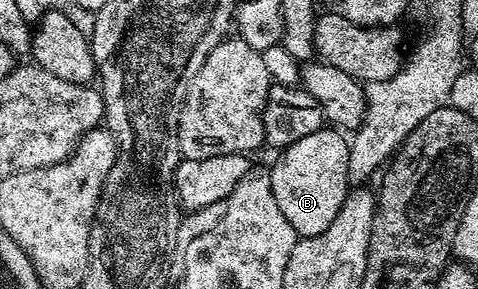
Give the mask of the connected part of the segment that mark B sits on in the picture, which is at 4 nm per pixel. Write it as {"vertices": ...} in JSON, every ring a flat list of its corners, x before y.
{"vertices":[[325,128,302,136,302,140,279,151,277,158,280,159,271,163,270,184,274,188,274,200,278,200,282,216,290,220,290,228,294,228,300,238,326,232,334,216,338,216,350,189,348,144,349,139,339,129]]}

